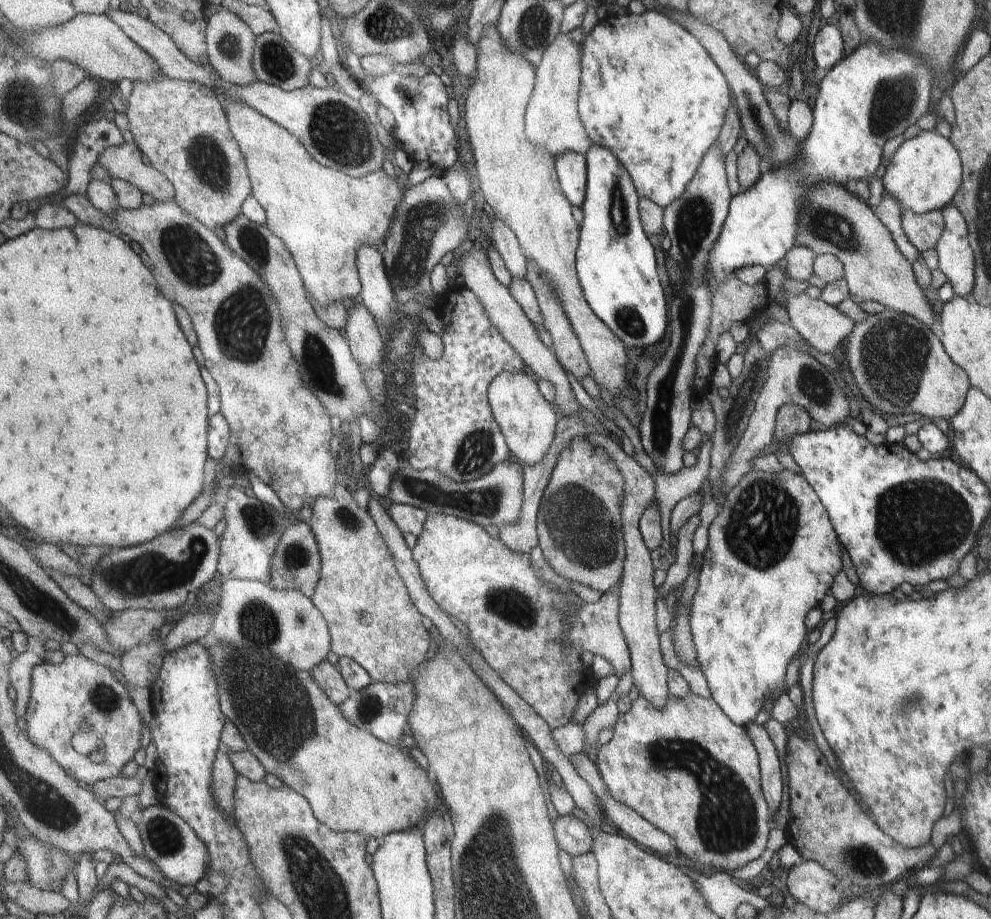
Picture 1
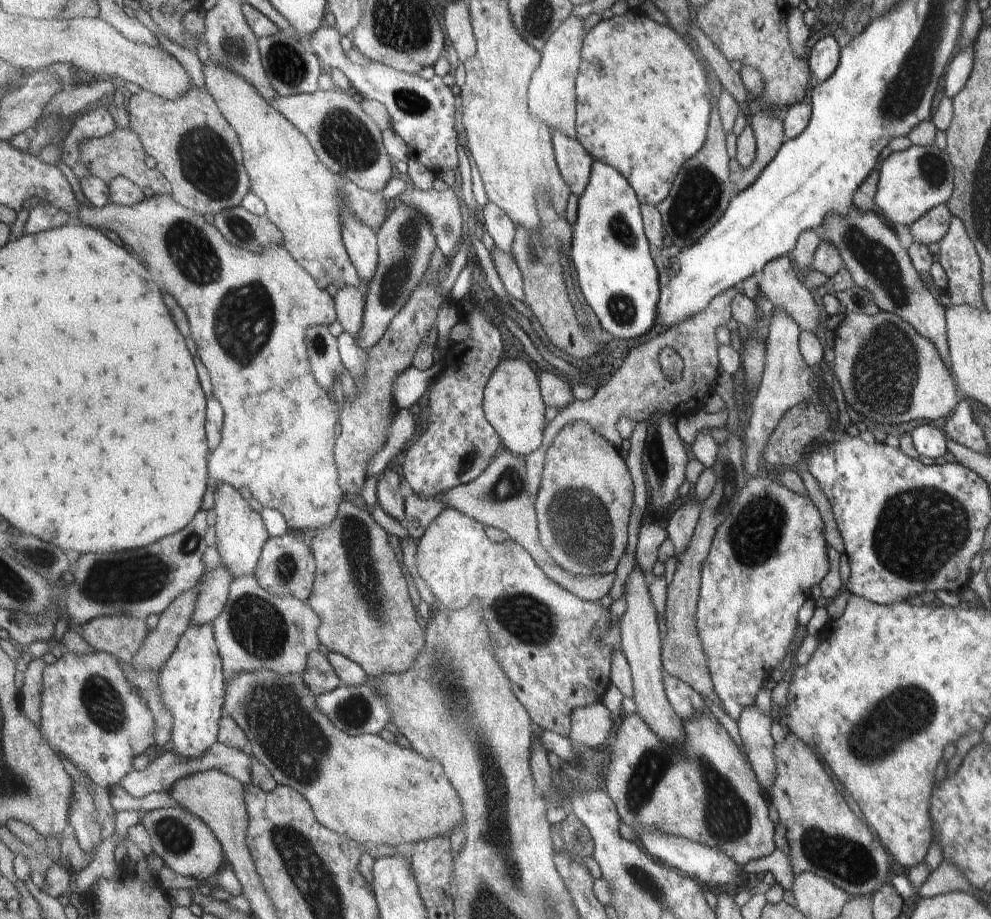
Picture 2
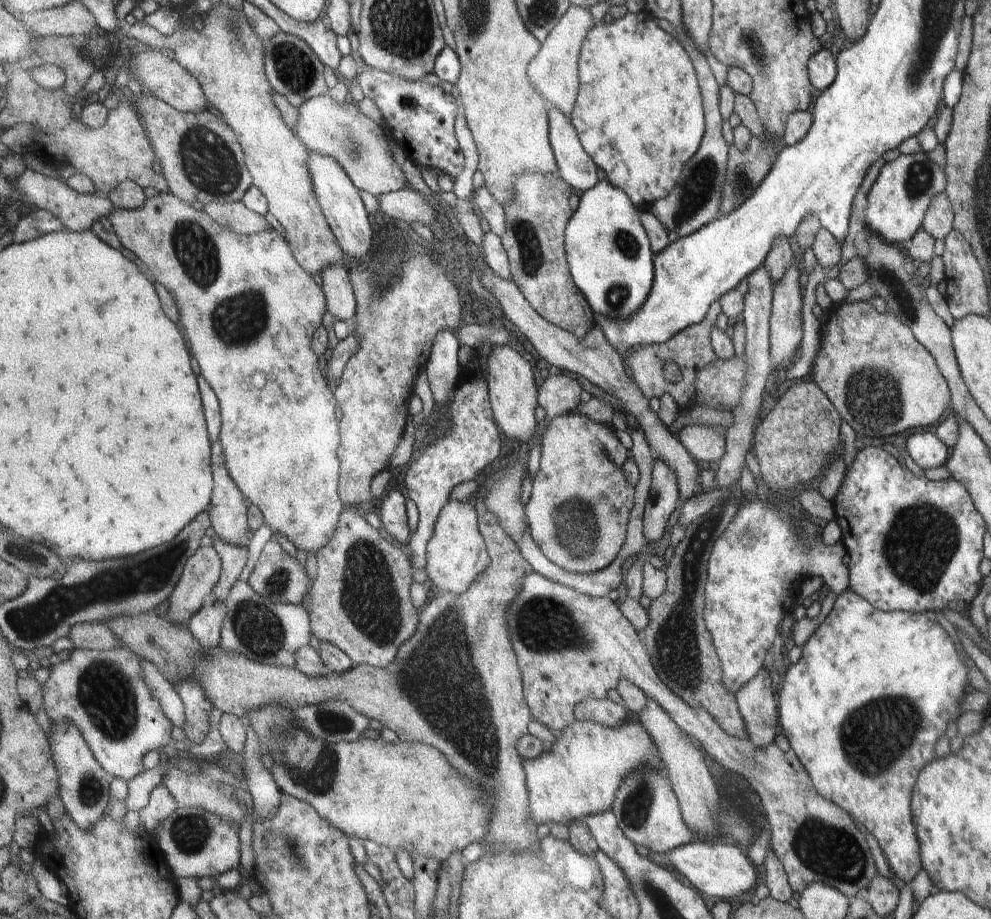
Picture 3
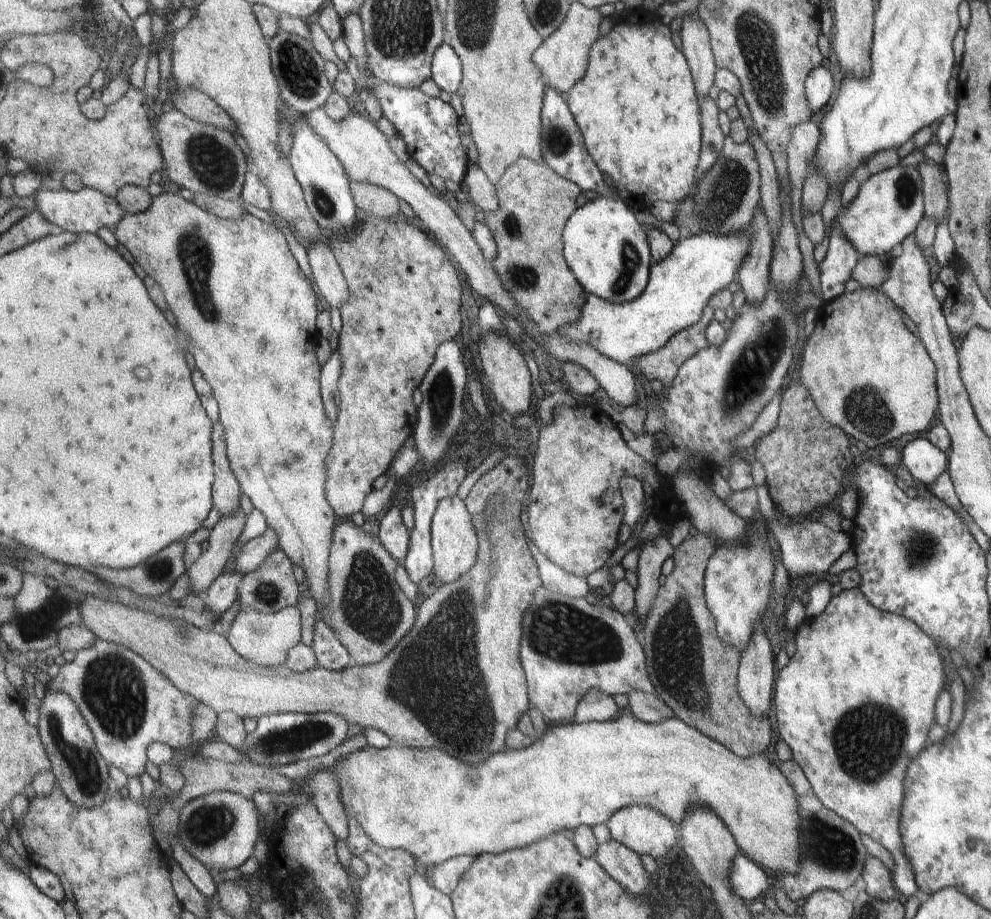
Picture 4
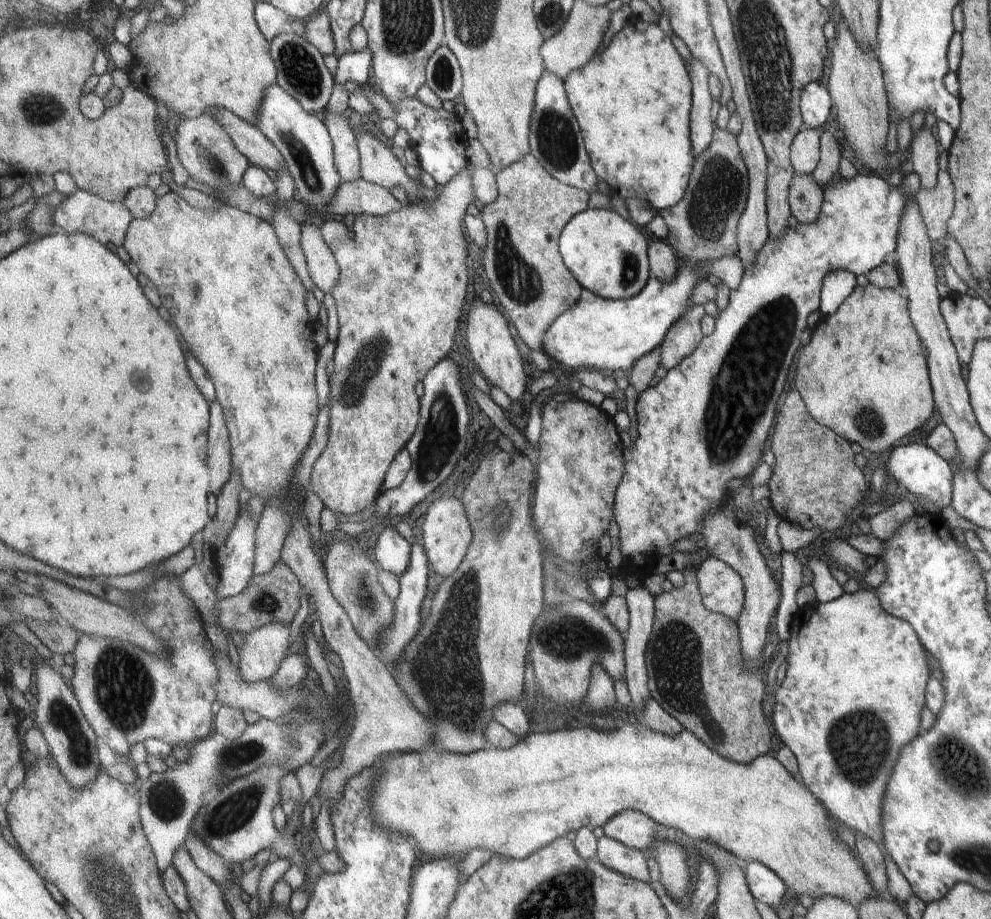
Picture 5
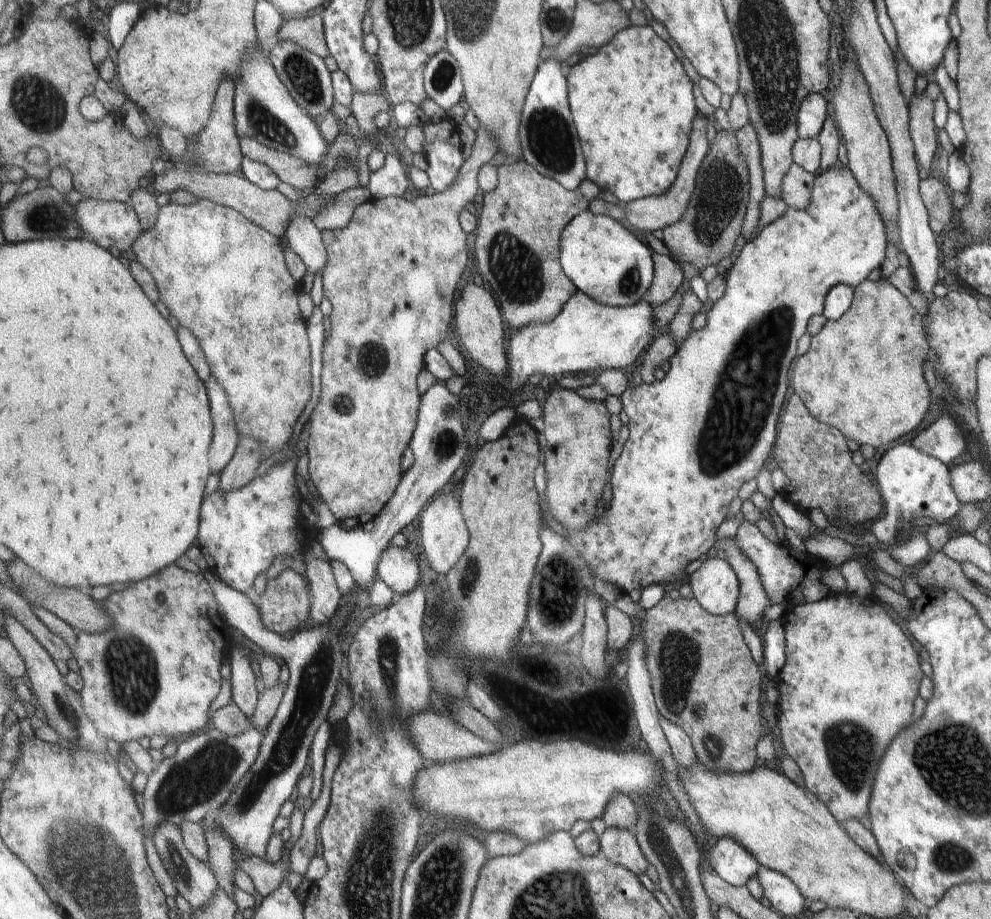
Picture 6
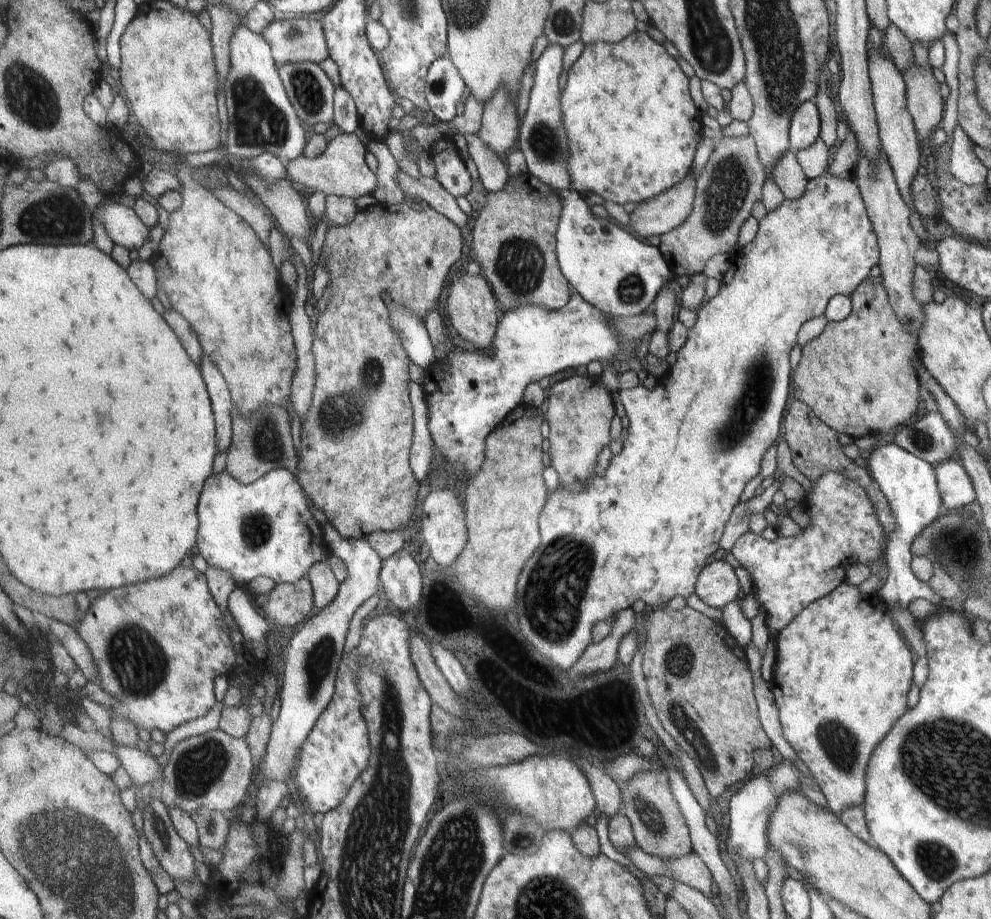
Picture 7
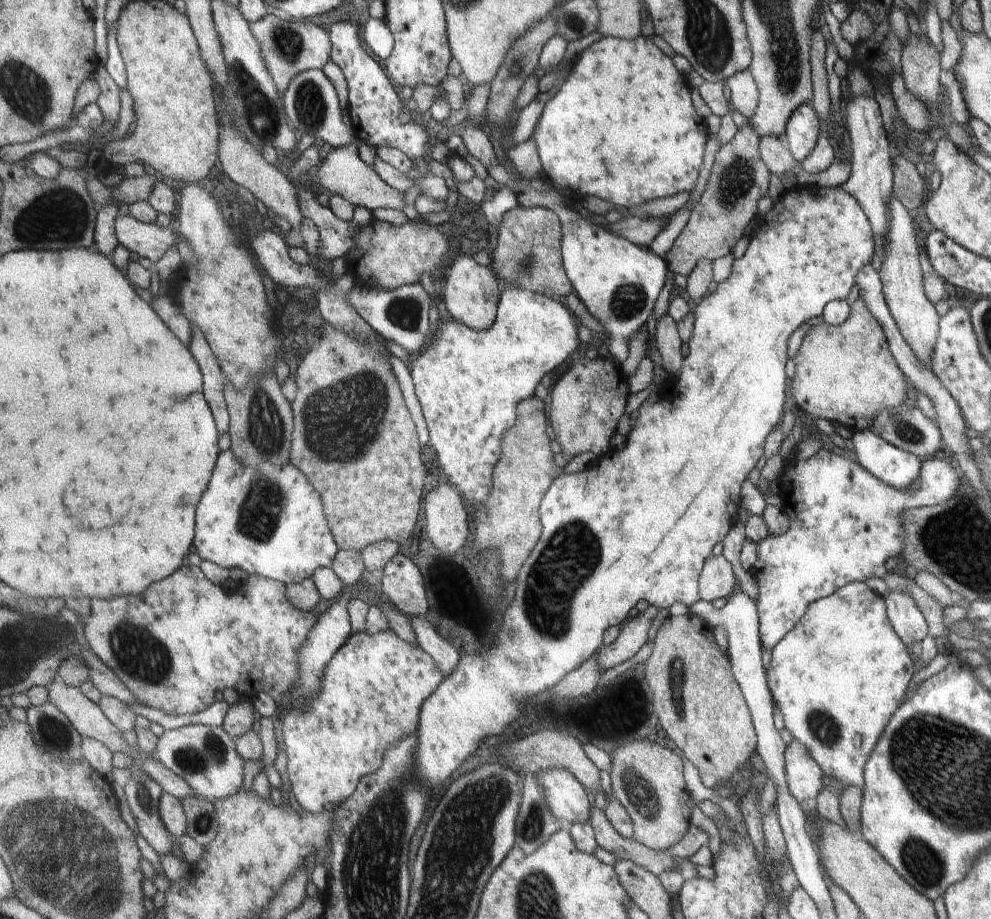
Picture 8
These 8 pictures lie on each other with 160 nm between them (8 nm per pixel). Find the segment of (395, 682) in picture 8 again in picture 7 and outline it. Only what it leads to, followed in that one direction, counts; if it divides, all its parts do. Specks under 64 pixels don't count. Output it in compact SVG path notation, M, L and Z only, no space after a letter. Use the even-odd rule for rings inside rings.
M355 647L342 656L334 698L315 723L298 756L298 767L295 769L298 794L294 799L289 797L285 816L295 819L303 816L305 810L310 810L312 814L335 810L347 798L362 772L367 770L372 746L366 717L362 713L362 692L358 685L358 673L365 664L361 647Z

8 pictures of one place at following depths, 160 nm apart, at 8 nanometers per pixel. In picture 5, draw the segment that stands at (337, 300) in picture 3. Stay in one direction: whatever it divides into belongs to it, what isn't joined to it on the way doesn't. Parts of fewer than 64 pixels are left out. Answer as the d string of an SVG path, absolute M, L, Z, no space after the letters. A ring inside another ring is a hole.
M305 224L302 226L302 250L306 257L311 278L313 278L317 287L323 293L333 292L333 288L339 284L339 278L341 278L340 267L327 242L323 239L322 231L315 224Z

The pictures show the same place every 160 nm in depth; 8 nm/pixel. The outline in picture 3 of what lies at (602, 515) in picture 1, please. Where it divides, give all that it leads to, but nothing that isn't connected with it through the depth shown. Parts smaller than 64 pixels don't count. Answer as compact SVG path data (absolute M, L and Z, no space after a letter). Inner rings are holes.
M575 412L552 418L545 433L542 435L540 467L533 482L531 500L526 505L526 516L532 537L551 562L568 570L570 573L594 573L607 568L617 558L619 551L622 550L622 546L625 544L630 516L635 506L636 487L629 485L623 470L621 470L623 464L629 460L631 455L632 451L623 446L623 442L617 438L610 426L594 421L590 416Z

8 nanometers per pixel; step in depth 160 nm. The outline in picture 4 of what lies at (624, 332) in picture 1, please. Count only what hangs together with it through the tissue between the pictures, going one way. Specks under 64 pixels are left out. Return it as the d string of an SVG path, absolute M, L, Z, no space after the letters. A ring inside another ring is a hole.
M594 195L586 205L574 212L564 230L566 261L577 280L588 293L612 303L623 304L638 299L646 291L650 282L650 268L653 265L653 260L648 230L637 222L633 213L634 210L617 196Z

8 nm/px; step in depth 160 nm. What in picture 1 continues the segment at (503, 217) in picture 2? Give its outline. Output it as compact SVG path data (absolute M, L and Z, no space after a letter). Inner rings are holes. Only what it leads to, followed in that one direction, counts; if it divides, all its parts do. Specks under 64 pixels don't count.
M497 218L491 225L493 247L498 251L512 278L527 278L529 260L515 232Z

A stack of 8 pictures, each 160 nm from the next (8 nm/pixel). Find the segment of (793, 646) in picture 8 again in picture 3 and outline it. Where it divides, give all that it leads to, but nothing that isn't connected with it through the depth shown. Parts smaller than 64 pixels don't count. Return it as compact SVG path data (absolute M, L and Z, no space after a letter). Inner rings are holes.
M847 588L836 596L831 610L825 616L825 620L819 624L801 646L799 659L794 664L789 665L782 677L781 689L777 690L777 722L781 726L782 735L787 739L793 754L809 775L813 788L821 798L837 805L855 822L865 826L877 841L882 856L885 857L893 876L899 878L901 882L911 882L920 869L919 843L914 833L914 824L910 815L911 791L919 768L925 766L929 760L933 760L933 744L942 734L945 734L947 721L956 721L962 714L958 710L958 702L970 689L967 684L966 670L955 653L951 640L939 624L929 621L925 614L907 611L880 611ZM855 712L871 714L871 716L865 716L865 718L875 718L875 720L869 720L869 722L879 722L879 724L855 724Z

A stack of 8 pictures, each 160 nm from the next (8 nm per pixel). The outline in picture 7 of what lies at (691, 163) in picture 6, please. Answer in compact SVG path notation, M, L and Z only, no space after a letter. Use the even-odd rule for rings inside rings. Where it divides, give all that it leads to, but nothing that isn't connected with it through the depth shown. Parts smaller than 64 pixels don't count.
M690 173L681 184L640 203L630 214L630 228L648 239L662 237L680 227L692 215L696 182Z

